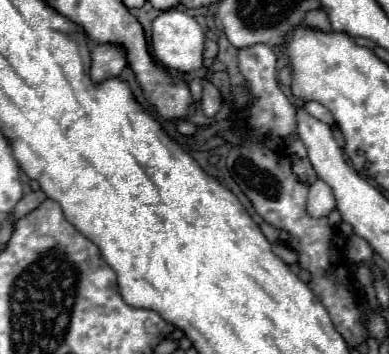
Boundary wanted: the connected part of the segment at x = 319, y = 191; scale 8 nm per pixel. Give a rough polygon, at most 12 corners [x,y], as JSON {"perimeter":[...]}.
{"perimeter":[[317,178],[309,190],[309,214],[321,218],[335,208],[331,188]]}

